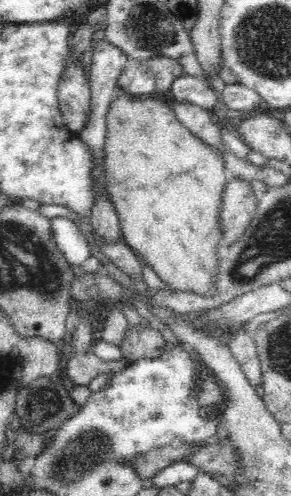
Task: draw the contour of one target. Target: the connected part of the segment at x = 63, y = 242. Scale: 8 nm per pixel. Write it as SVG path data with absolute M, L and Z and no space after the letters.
M66 217L51 218L51 234L53 240L56 242L57 248L62 252L62 255L66 258L67 264L71 265L74 270L80 272L80 266L84 261L92 257L91 247L87 241L87 237L83 234L83 231L79 229L79 226L75 221Z

